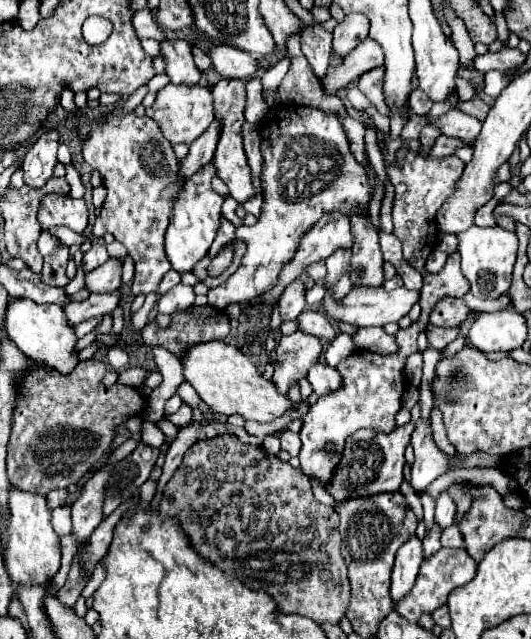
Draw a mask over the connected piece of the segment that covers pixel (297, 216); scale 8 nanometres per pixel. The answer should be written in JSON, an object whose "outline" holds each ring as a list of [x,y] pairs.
{"outline":[[[276,105],[268,111],[266,119],[262,121],[262,155],[264,155],[264,169],[262,169],[262,181],[264,181],[264,205],[262,215],[256,225],[248,229],[236,229],[236,237],[244,239],[248,249],[240,261],[240,267],[236,269],[230,279],[226,279],[224,285],[218,285],[208,291],[208,305],[216,309],[224,309],[230,303],[252,303],[256,297],[264,295],[264,291],[270,291],[276,285],[276,279],[280,275],[280,267],[292,259],[296,247],[300,245],[300,239],[306,231],[310,231],[322,215],[340,211],[342,215],[350,217],[356,211],[368,213],[368,201],[370,201],[370,183],[368,173],[360,163],[356,163],[350,147],[348,147],[348,135],[344,135],[344,127],[340,127],[340,121],[336,121],[336,115],[324,115],[324,111],[312,109],[312,107],[284,107],[276,109]]]}

